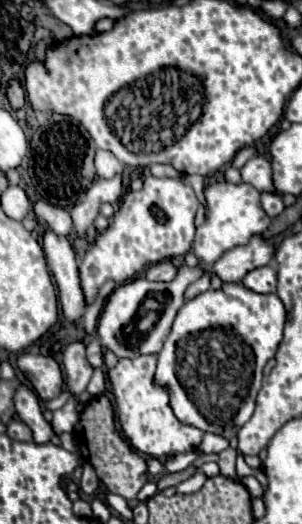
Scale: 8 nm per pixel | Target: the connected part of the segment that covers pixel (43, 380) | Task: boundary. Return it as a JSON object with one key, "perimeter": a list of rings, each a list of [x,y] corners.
{"perimeter":[[[22,352],[18,356],[18,368],[28,378],[36,394],[48,402],[56,398],[62,392],[64,380],[58,362],[52,356],[34,356],[28,352]]]}

